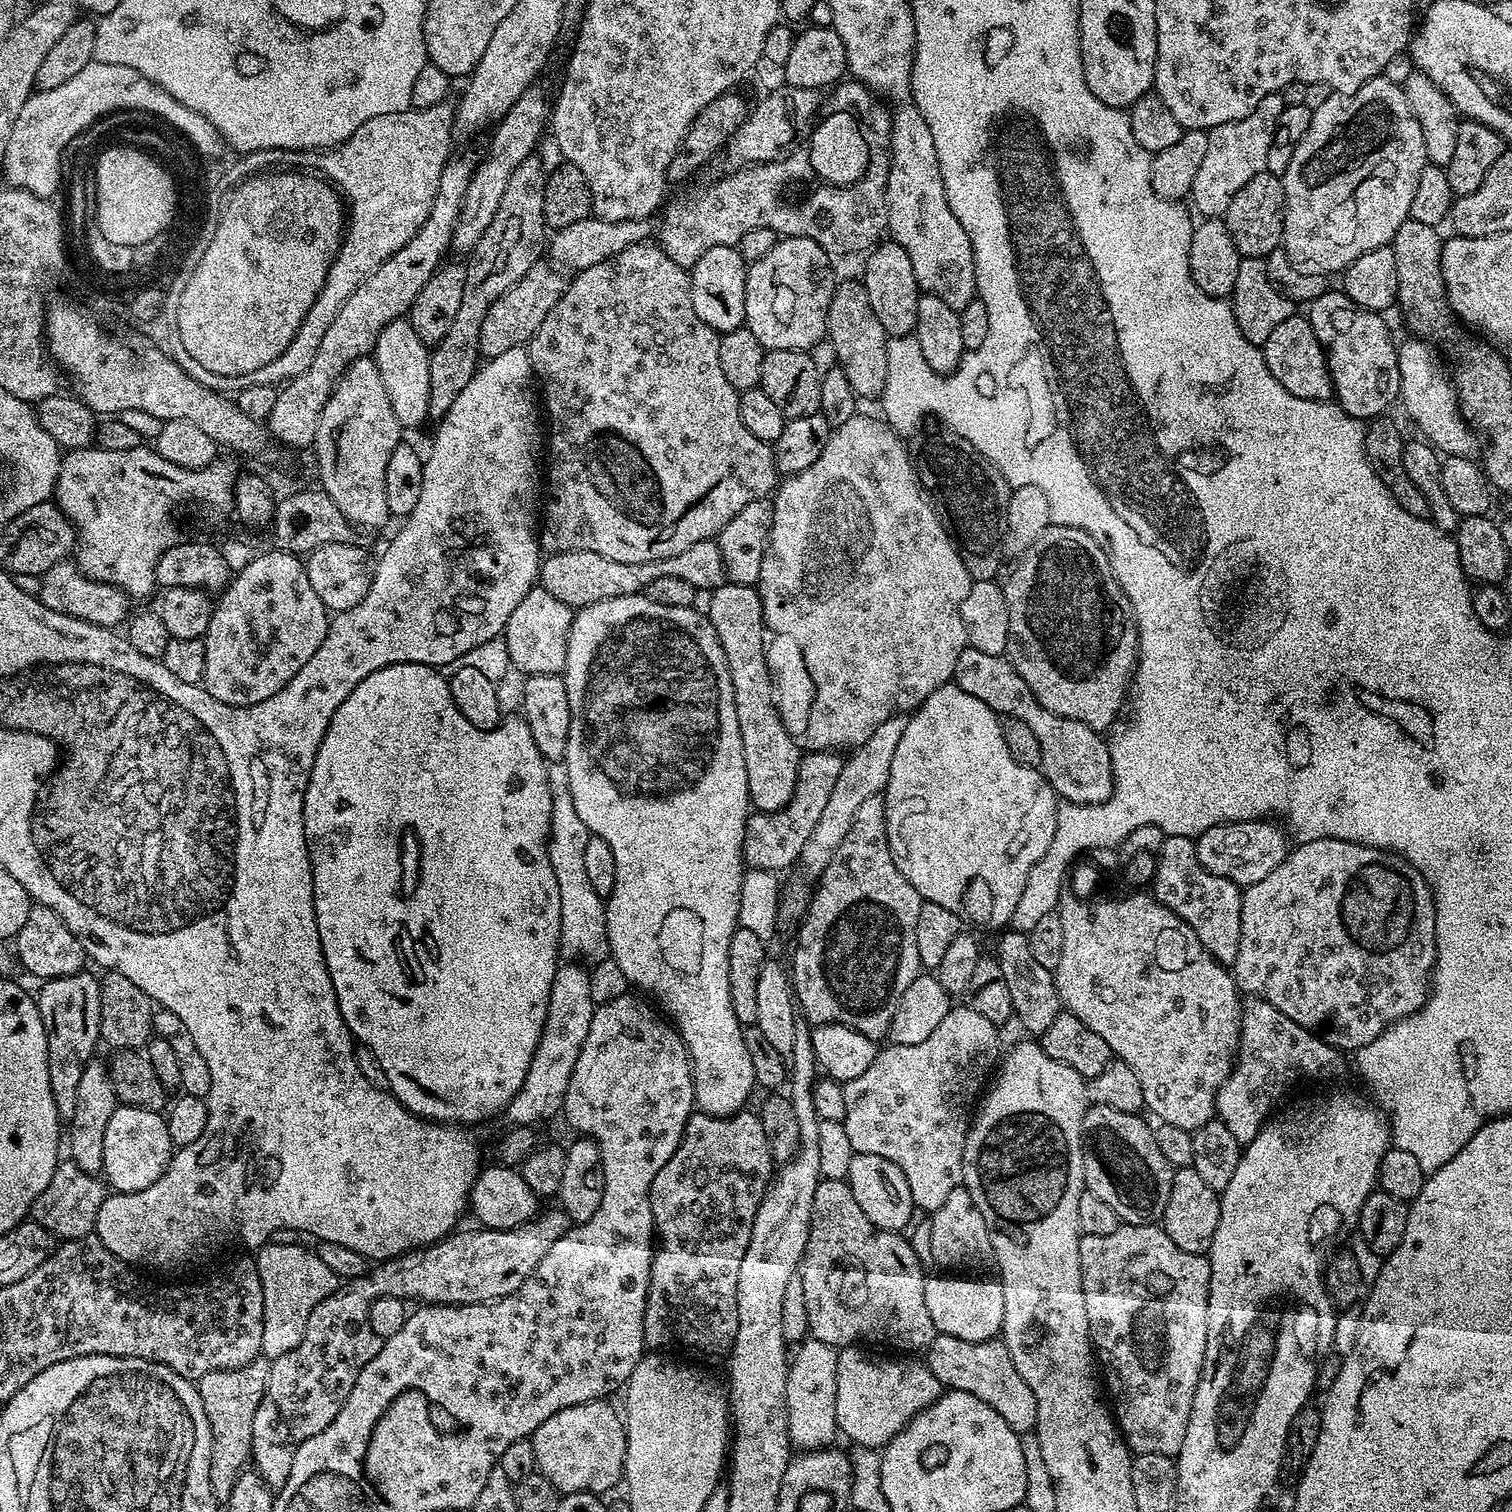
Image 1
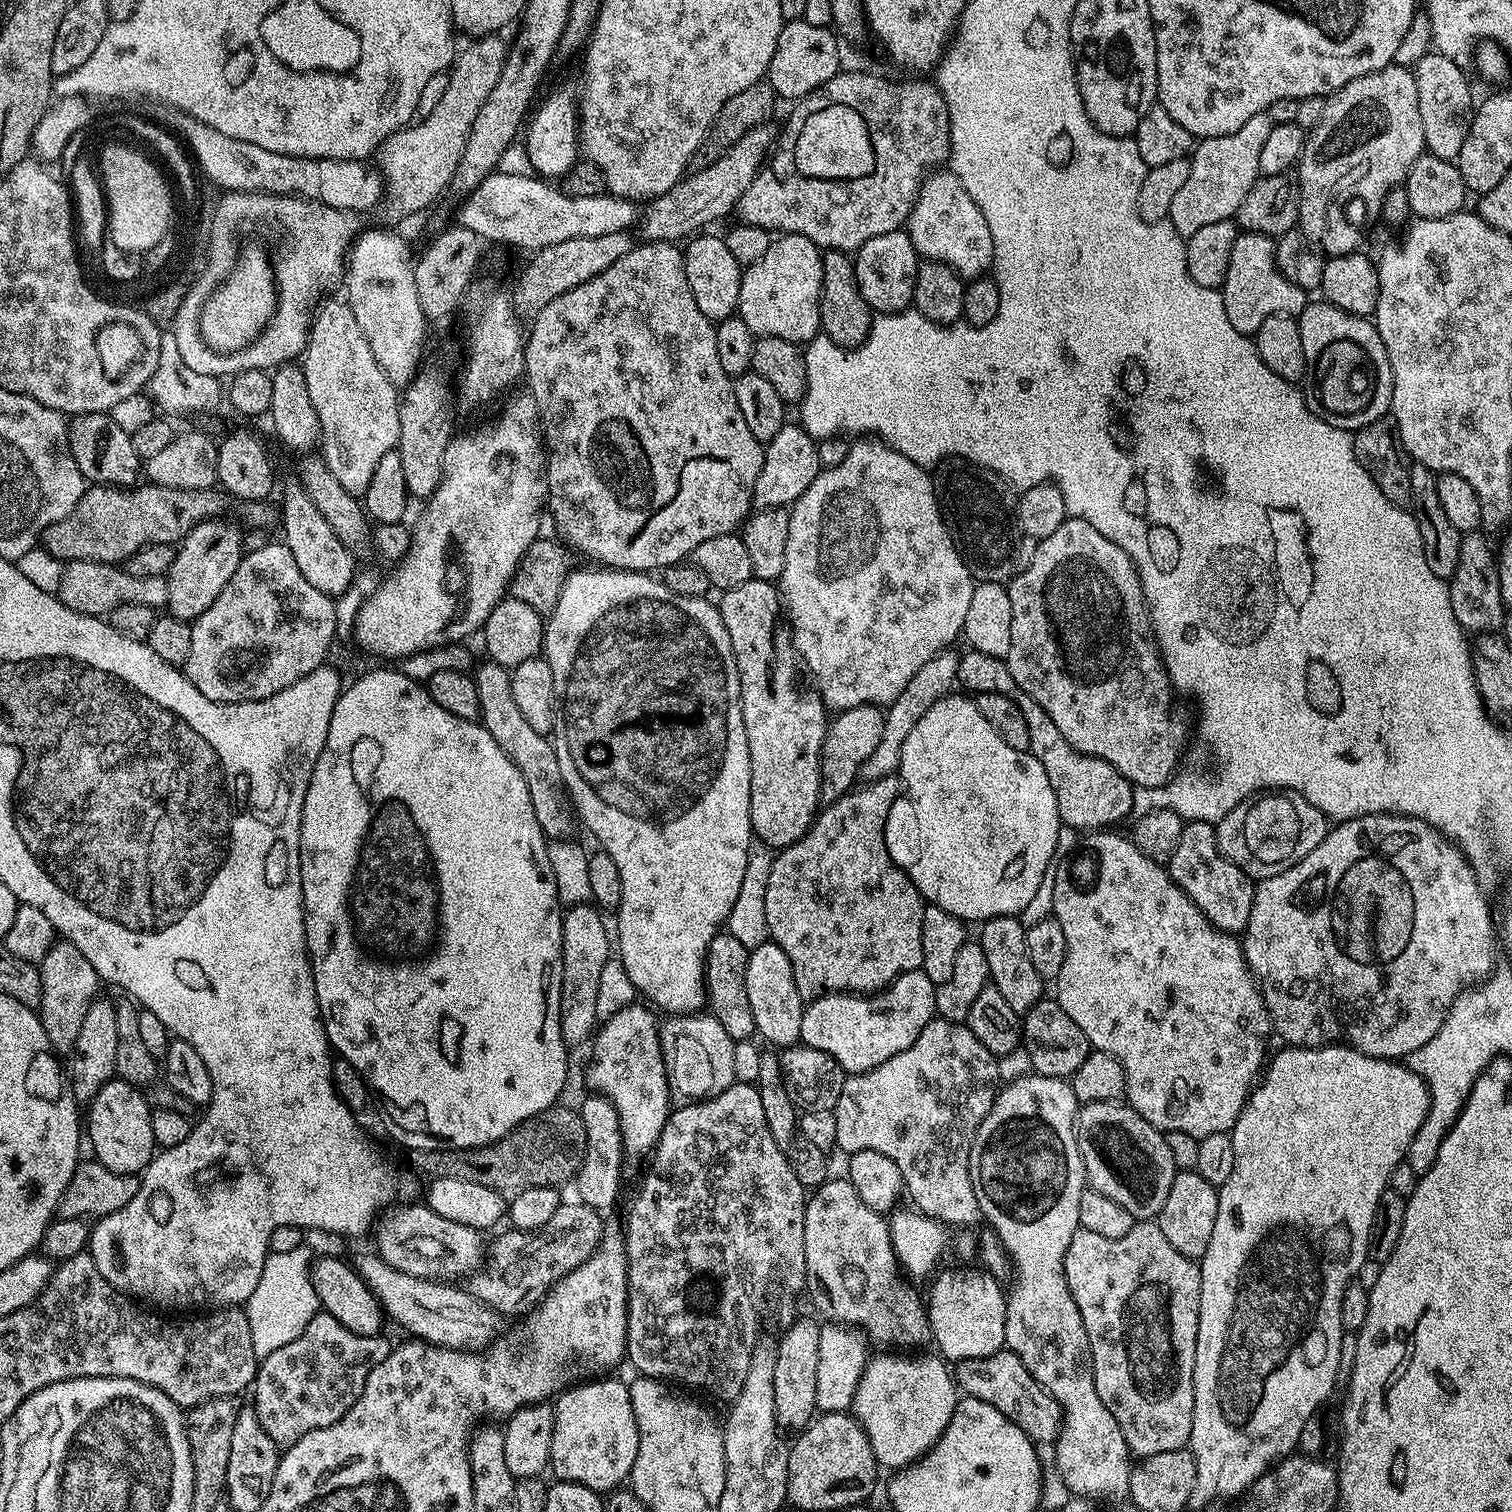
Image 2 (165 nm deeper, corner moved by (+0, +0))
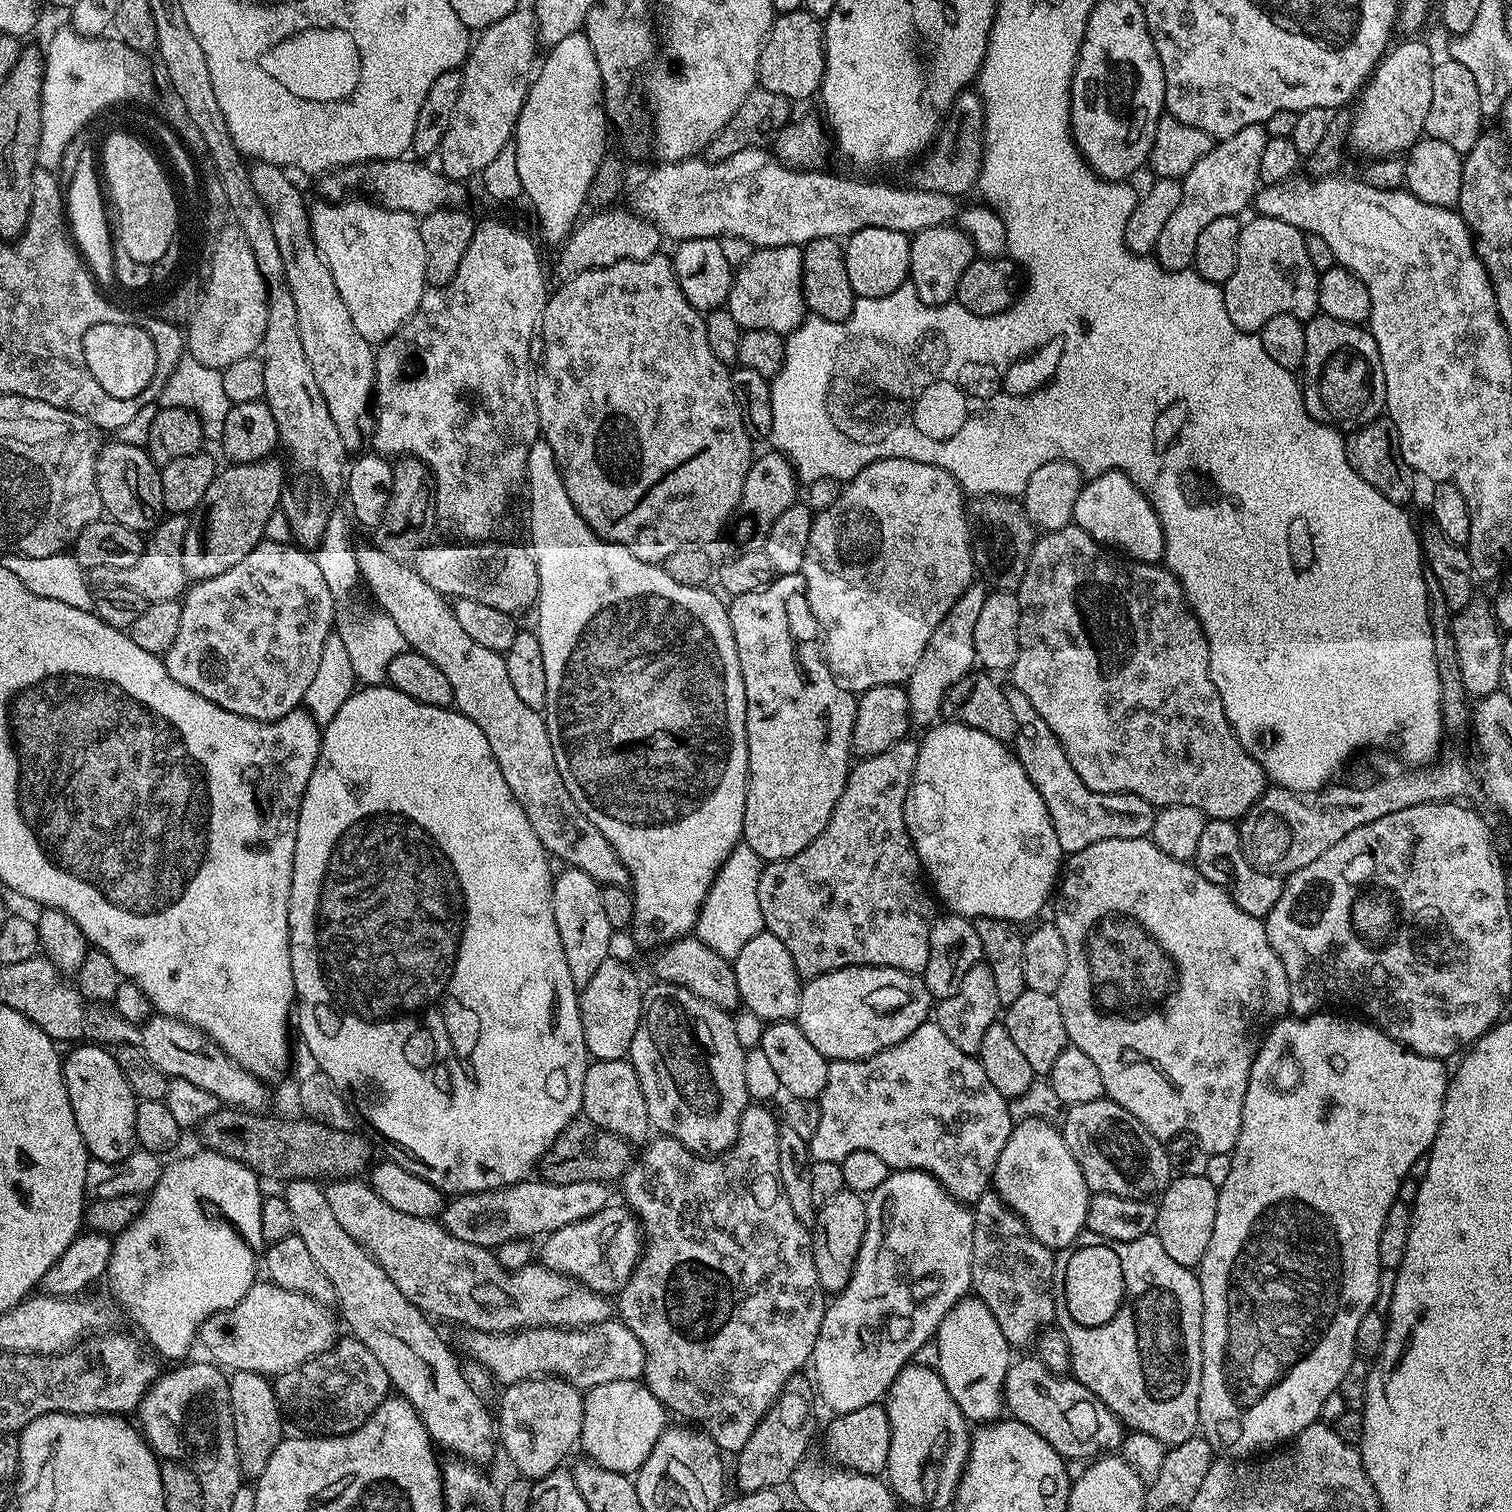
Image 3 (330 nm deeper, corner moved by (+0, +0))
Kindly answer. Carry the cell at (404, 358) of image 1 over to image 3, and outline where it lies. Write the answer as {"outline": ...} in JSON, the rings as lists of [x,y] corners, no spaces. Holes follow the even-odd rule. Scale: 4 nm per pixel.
{"outline":[[[368,198],[352,199],[320,202],[317,208],[309,207],[308,217],[312,219],[316,249],[324,256],[330,274],[334,274],[334,286],[338,286],[338,294],[342,294],[342,302],[346,302],[350,318],[354,318],[354,327],[369,344],[379,346],[410,319],[424,296],[428,279],[426,246],[422,246],[420,220],[417,217],[409,212],[383,208]]]}

